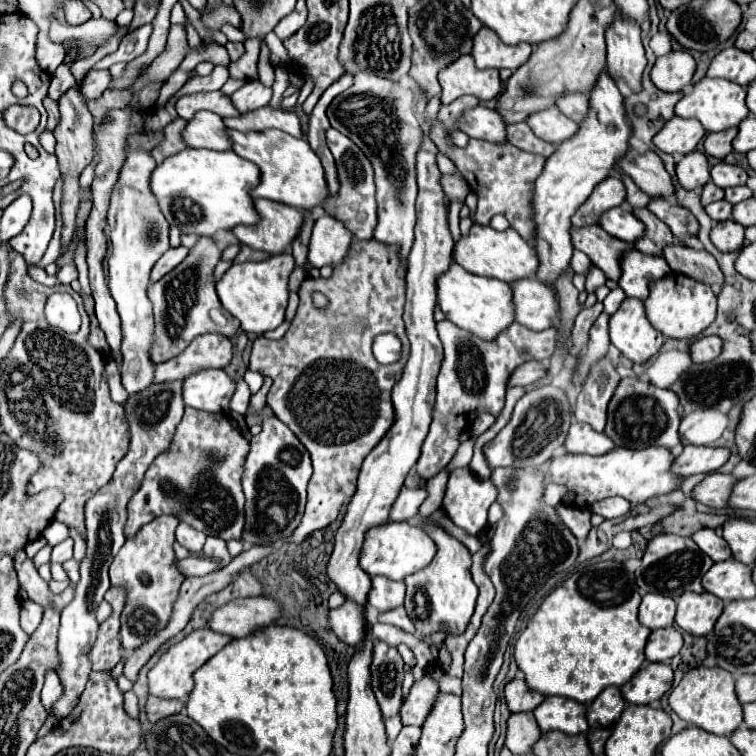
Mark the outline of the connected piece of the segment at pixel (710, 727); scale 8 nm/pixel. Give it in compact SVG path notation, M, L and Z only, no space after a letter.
M696 667L690 669L682 681L672 689L668 703L672 711L684 719L688 725L696 725L704 731L716 735L730 735L742 725L742 705L734 691L734 677L726 669L720 667Z

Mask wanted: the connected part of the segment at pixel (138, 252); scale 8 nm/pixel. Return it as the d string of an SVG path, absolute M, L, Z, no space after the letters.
M126 149L126 161L120 169L120 177L112 189L110 209L108 209L108 227L112 239L110 265L110 293L118 305L122 319L122 385L128 393L138 393L152 385L154 363L150 361L150 343L152 343L152 303L146 297L146 287L150 279L150 269L162 257L168 245L168 221L160 213L156 199L150 191L148 179L156 161L152 161L148 149Z

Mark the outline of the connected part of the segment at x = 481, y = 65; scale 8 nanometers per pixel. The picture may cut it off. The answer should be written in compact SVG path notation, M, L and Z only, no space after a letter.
M486 25L476 33L474 37L474 47L472 47L472 57L476 61L478 69L518 69L520 65L524 65L528 61L532 53L532 47L528 43L520 43L520 45L504 45L496 33L492 33L492 29L488 29Z

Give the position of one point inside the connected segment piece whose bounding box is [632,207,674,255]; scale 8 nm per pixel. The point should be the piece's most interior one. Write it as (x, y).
(657, 235)

